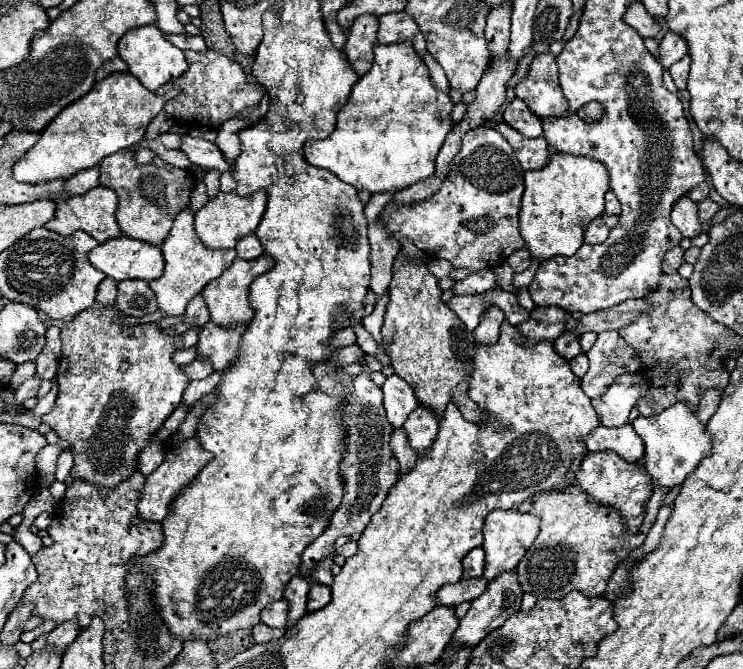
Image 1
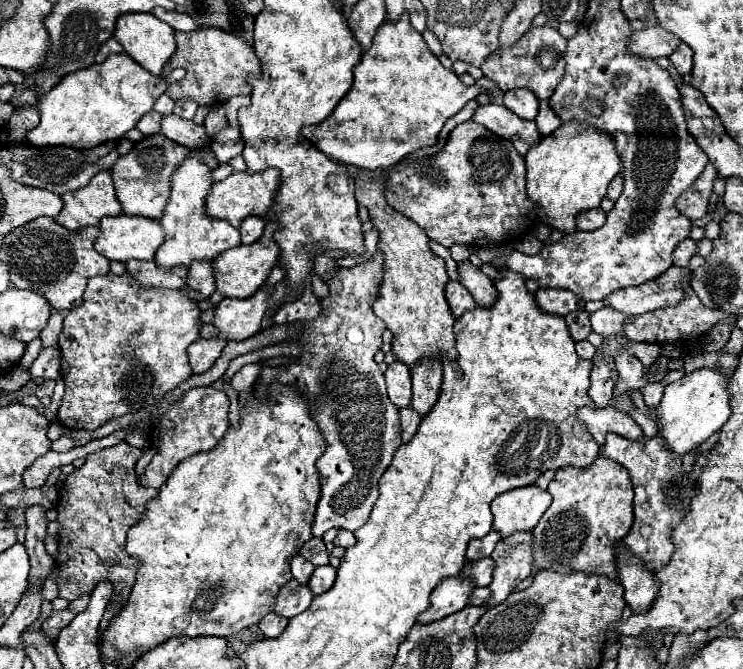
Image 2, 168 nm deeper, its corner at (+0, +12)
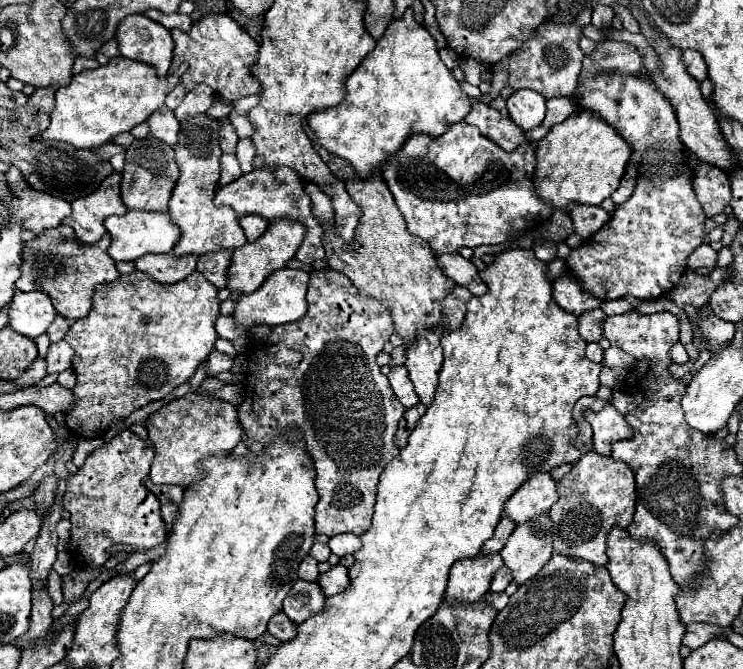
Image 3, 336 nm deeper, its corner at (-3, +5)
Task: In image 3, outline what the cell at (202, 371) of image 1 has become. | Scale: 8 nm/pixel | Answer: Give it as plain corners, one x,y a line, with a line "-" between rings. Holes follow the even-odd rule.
213,349
205,363
209,365
209,373
207,373
207,375
217,375
217,373
221,373
221,371
229,371
229,369
233,367
233,357
229,357
229,355
219,353
219,351

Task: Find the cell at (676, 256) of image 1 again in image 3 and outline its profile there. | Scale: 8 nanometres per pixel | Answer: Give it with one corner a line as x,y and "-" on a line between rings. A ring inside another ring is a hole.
703,243
703,247
697,247
691,255
689,255
689,261
687,261
689,269
699,269
699,267
709,267
709,269
715,269
717,267
717,251
713,251
709,245

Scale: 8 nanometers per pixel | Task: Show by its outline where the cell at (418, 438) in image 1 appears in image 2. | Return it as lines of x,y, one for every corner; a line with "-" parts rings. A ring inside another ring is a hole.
422,360
420,366
412,368
412,402
410,406
426,416
438,400
442,386
442,364
436,360

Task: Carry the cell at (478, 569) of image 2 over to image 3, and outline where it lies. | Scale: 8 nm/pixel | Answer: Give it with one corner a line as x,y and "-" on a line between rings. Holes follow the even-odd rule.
501,567
501,569
495,573
493,581
491,581
491,591
493,591
493,593
501,593
501,591
505,591
505,587
507,587
511,581
513,581
513,579
511,579
511,569
509,569
509,567

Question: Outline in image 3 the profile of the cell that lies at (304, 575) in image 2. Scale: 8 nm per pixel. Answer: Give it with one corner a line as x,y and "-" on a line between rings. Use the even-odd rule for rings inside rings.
307,555
307,557
301,561
301,565
299,565
299,577
301,577
301,579
307,579
307,581
317,581
317,577
319,577
317,561
315,561
311,555

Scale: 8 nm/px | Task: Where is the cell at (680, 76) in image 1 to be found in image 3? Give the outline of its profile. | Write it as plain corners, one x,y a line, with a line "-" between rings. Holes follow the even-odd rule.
687,49
683,53
683,63
687,65
687,71
691,73
691,77
695,77
699,83
707,79
707,65
705,65
705,59
701,53

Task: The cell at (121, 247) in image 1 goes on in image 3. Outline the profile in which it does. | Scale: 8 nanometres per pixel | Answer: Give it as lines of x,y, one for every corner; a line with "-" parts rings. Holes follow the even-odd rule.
127,211
125,215
111,215
105,219
105,229
111,235
109,255
115,261
135,261
145,253
169,253
179,241
179,227
171,223
167,211

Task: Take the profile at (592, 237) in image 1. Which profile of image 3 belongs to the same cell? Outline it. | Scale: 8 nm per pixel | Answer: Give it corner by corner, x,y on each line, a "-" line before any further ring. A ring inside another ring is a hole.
581,203
569,205
569,215
573,219
575,231
583,239
589,239
591,235
595,235
609,221
609,213
597,205
581,205

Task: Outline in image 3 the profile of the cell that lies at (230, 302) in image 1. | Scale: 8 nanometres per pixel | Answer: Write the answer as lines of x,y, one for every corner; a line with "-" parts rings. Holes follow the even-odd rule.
275,219
269,223
267,231
253,243
245,243
243,247
235,249
231,267
229,267
229,277
227,277
227,287
231,291
241,291
241,293
253,293
255,289
261,287
261,283
277,269
283,269
289,259
295,257
299,245
305,239
305,225
301,221
293,219

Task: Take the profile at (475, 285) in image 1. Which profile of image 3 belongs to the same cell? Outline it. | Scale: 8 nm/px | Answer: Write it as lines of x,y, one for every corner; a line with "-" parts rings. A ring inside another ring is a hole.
589,75
583,83
581,99
577,101
581,109
589,109
601,119
605,119
611,127
615,127
623,139
631,145
635,151
633,161
639,167
639,179
637,187
629,201
617,207
613,217
601,227
593,237
589,237
581,247
573,249
571,255
565,259
573,275
579,279
579,283
599,297
601,301
621,299
625,295
637,297
637,299
657,299
667,295
679,279
687,273
687,257
695,247
699,247
705,241
705,215
703,209
693,193
693,177
691,169
685,165
683,157
683,143
679,139
679,127
677,117
669,101
657,91
653,81
649,77
641,79
637,75

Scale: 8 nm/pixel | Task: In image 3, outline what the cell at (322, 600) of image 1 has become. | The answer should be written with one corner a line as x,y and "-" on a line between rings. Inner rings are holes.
335,565
327,573
319,575
317,581
319,581
319,585
327,597
337,595
349,587
349,569
343,565

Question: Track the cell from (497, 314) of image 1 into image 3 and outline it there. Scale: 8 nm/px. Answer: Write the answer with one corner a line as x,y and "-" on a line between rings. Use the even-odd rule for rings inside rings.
458,253
439,255
436,259
443,273
449,279
453,279
457,285
467,287
473,295
483,295
487,291
485,283
479,277
477,267
469,259
465,259

